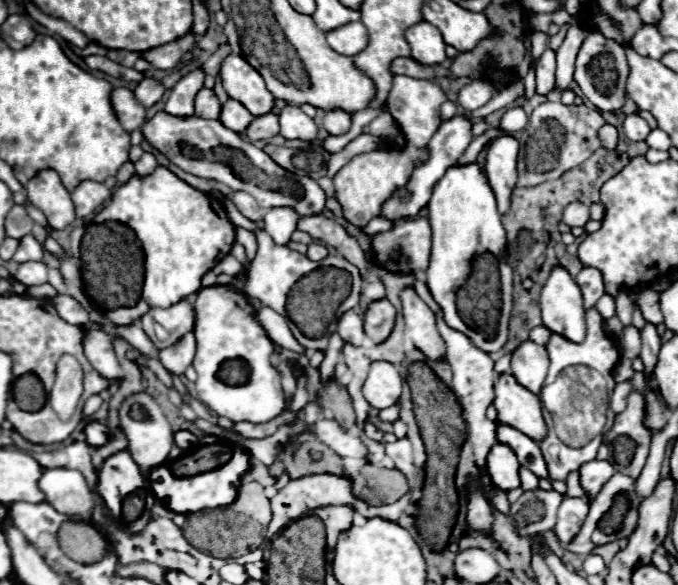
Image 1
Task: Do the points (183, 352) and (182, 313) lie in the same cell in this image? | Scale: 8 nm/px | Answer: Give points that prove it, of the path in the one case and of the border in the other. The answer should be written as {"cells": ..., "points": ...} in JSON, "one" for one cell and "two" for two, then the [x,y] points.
{"cells":"two","points":[[159,350],[168,348],[169,346],[176,344],[183,336],[185,336],[185,334],[188,334],[193,329]]}

